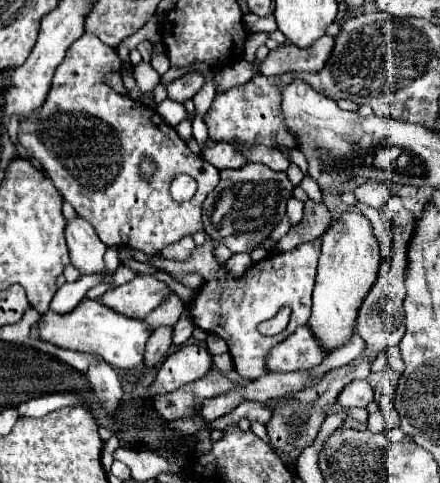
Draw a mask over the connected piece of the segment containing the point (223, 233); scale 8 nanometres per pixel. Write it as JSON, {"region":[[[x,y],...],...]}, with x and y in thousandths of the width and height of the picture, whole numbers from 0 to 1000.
{"region":[[[559,337],[545,350],[500,354],[500,379],[464,416],[464,478],[509,503],[527,524],[568,524],[595,507],[650,445],[650,420],[668,400],[655,362],[595,337]]]}

